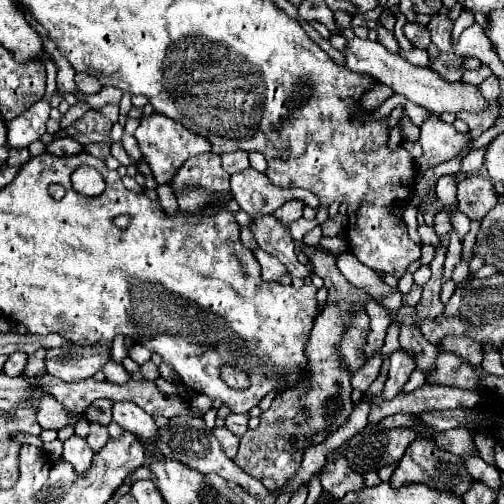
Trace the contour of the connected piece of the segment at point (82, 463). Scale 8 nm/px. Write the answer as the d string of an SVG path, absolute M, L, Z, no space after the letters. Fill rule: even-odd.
M71 436L69 440L63 442L63 446L65 446L63 458L65 458L67 462L71 462L77 472L85 472L85 470L91 466L93 452L91 452L89 444L85 442L85 438L81 438L81 436Z

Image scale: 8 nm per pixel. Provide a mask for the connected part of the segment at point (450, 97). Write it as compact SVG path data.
M353 38L353 40L347 42L347 48L343 50L343 56L345 56L345 64L347 64L349 70L359 72L359 74L369 74L369 76L377 78L381 84L391 86L397 94L403 94L411 102L415 102L415 104L419 104L419 106L423 106L431 112L459 112L459 110L481 112L481 110L485 110L493 104L493 102L485 102L479 96L479 90L473 84L463 84L463 82L451 84L451 82L443 80L431 68L419 68L419 66L409 64L405 58L389 52L379 42Z

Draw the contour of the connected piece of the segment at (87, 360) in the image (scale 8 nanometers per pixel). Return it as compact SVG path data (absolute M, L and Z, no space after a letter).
M73 346L73 348L51 348L45 354L45 368L47 374L73 382L91 378L101 366L111 360L109 348L87 348L87 346Z

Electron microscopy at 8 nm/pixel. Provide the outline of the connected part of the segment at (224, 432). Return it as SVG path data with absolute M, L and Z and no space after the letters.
M213 428L213 434L215 438L219 440L223 452L227 452L227 456L233 460L235 454L237 454L237 446L239 446L239 438L233 436L227 428Z

